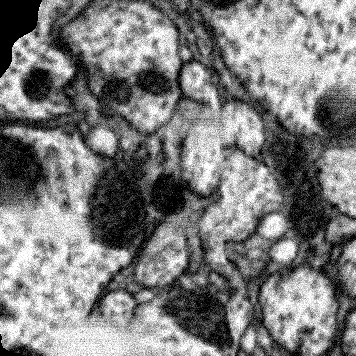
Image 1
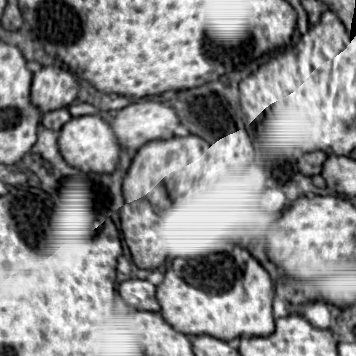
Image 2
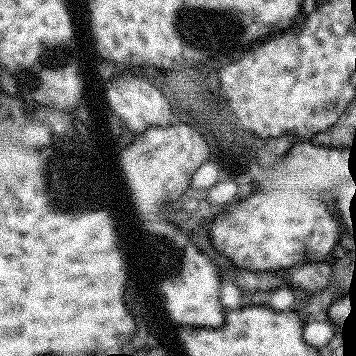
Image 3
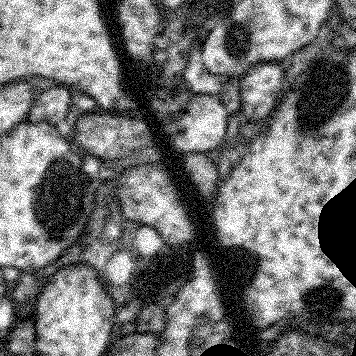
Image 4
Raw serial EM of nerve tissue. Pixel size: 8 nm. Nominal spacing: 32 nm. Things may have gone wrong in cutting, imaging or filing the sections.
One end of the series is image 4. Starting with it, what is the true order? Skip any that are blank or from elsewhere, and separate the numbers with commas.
4, 2, 3, 1

